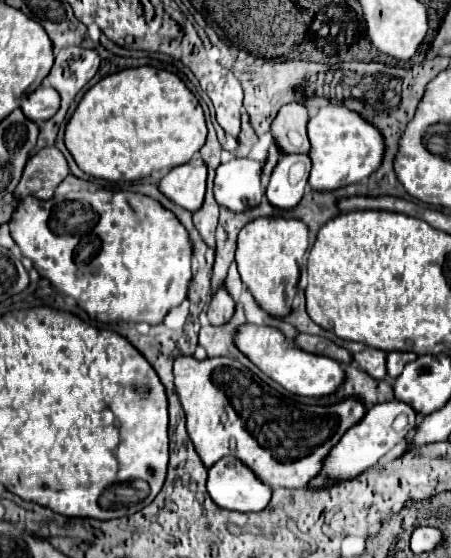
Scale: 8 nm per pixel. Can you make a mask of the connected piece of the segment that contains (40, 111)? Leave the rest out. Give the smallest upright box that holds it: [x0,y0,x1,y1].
[21,88,59,122]

